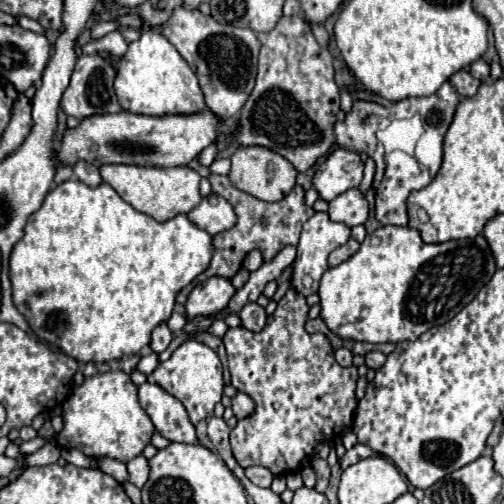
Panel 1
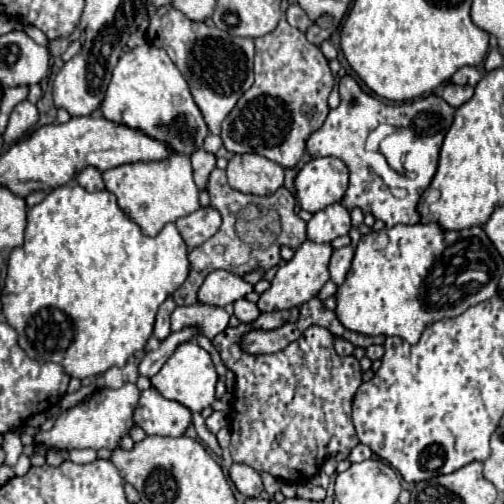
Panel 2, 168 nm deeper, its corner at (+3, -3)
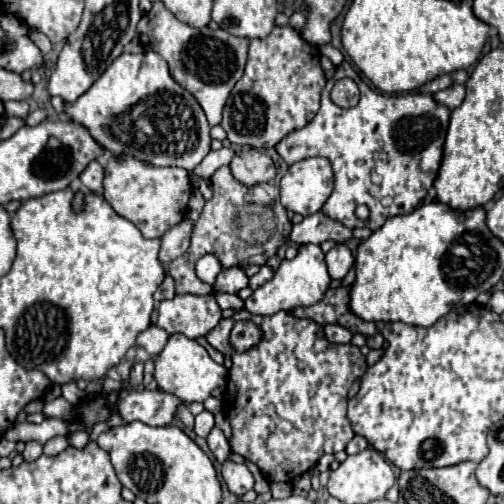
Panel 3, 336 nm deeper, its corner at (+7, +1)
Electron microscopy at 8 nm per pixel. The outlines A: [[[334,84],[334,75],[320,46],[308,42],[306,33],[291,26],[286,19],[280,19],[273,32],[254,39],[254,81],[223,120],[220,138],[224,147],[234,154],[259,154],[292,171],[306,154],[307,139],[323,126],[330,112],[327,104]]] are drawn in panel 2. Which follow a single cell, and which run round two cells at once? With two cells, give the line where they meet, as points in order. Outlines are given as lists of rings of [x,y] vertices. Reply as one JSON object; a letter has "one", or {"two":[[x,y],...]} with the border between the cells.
{"A":"one"}

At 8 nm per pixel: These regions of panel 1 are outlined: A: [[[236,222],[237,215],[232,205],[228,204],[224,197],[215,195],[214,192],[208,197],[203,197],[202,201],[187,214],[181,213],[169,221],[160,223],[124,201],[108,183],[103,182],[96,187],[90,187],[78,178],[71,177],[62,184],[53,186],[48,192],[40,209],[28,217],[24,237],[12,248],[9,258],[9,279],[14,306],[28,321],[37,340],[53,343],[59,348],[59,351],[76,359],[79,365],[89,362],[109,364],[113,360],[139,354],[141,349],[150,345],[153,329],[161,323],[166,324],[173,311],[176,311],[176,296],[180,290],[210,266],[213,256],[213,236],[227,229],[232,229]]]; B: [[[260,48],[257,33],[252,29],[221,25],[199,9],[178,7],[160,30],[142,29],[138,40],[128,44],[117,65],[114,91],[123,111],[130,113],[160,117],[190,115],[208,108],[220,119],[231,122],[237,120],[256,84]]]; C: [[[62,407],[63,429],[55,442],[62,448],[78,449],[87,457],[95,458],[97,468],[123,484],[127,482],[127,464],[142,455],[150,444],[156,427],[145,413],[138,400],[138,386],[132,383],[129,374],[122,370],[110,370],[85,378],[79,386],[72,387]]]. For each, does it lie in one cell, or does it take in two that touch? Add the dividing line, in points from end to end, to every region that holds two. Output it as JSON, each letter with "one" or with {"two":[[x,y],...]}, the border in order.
{"A":{"two":[[187,214],[195,224],[212,236]]},"B":{"two":[[158,30],[173,44],[192,69],[198,79],[198,84],[203,92],[207,107]]},"C":{"two":[[96,461],[101,457],[108,457],[115,458],[126,464]]}}

